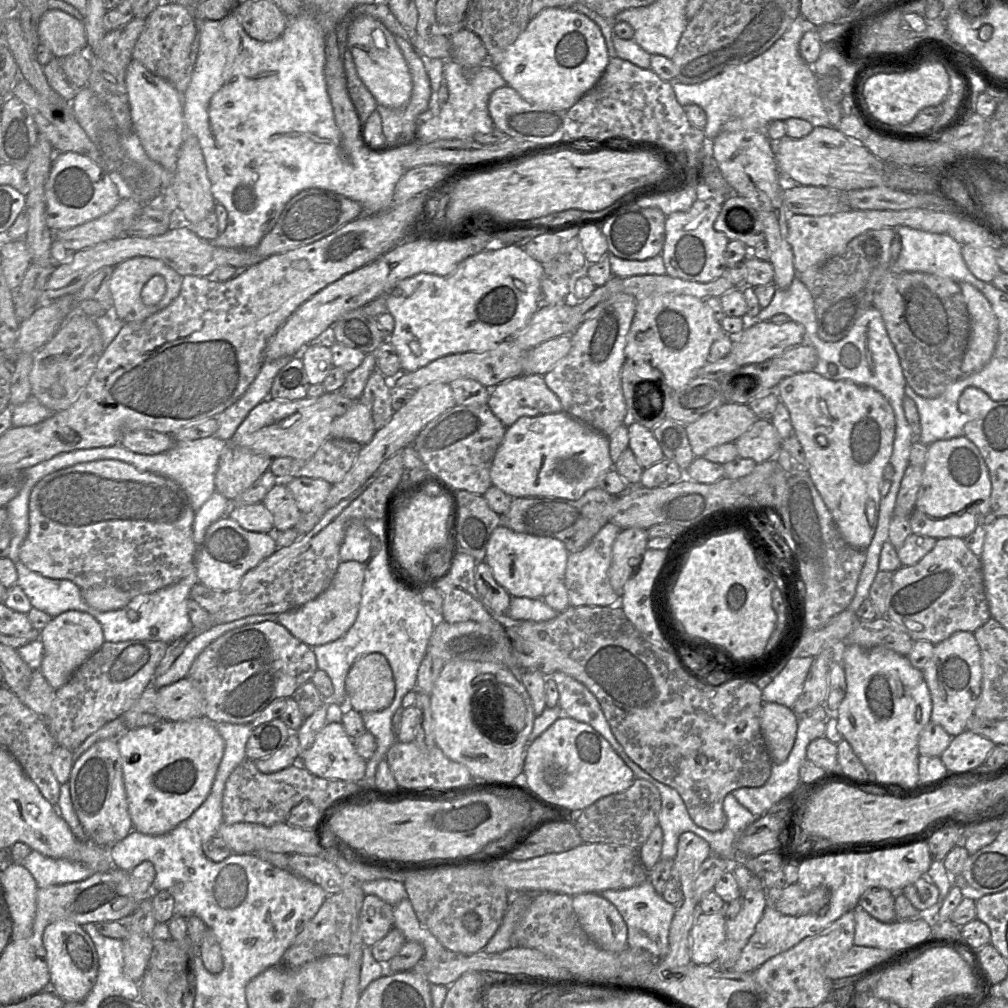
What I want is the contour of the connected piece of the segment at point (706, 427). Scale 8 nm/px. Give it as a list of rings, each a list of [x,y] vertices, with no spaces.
[[[725,403],[685,426],[695,457],[709,449],[734,443],[757,420],[748,404]]]

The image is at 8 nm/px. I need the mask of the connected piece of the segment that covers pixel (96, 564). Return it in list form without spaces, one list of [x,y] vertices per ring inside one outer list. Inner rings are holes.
[[[115,459],[80,463],[48,474],[33,487],[29,497],[29,530],[19,549],[19,558],[32,572],[49,579],[72,581],[81,590],[102,585],[116,585],[135,594],[153,593],[180,581],[190,572],[192,561],[195,566],[194,517],[195,511],[191,507],[186,491],[180,484],[170,478],[138,470],[131,464]]]

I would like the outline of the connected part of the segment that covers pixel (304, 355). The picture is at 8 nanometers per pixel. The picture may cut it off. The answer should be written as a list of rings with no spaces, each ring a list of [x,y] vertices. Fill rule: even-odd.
[[[331,337],[326,342],[310,343],[300,354],[310,385],[322,383],[333,368],[330,348],[333,342]]]

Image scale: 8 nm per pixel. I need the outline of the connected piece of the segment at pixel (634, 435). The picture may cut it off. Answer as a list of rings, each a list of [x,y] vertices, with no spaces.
[[[630,423],[627,428],[629,435],[628,448],[631,449],[643,469],[665,458],[652,430],[638,423]]]

